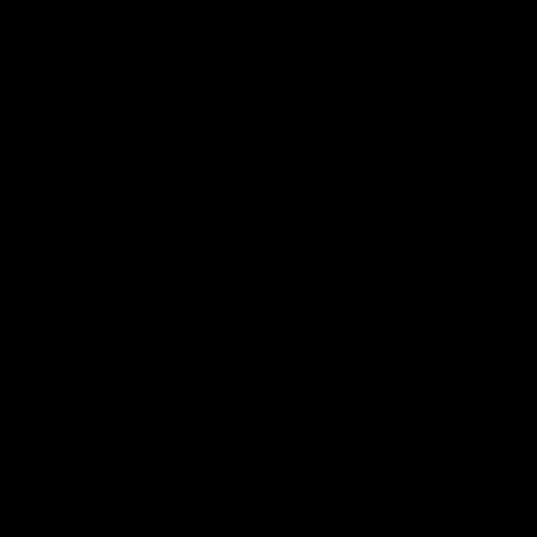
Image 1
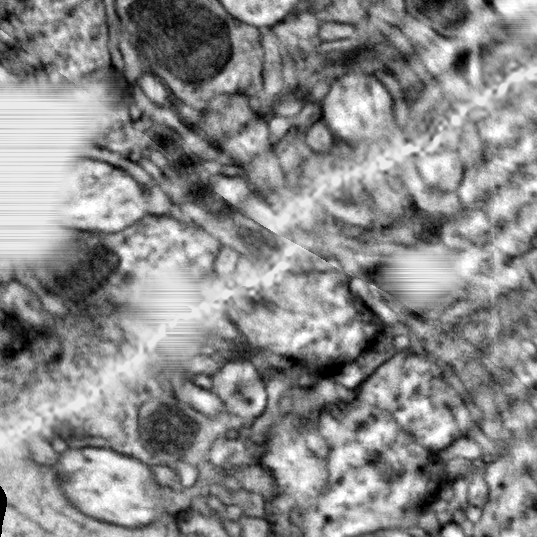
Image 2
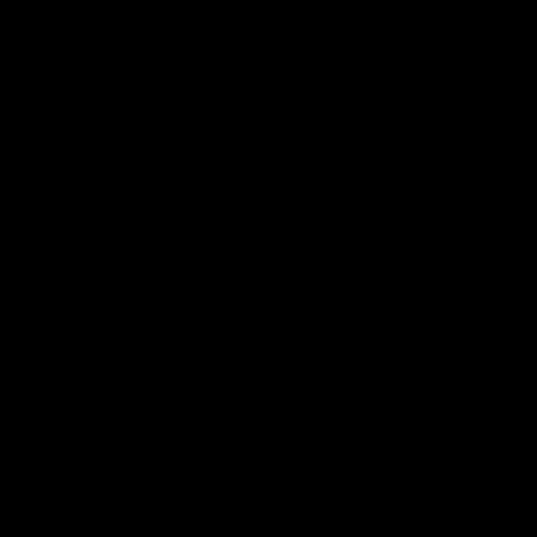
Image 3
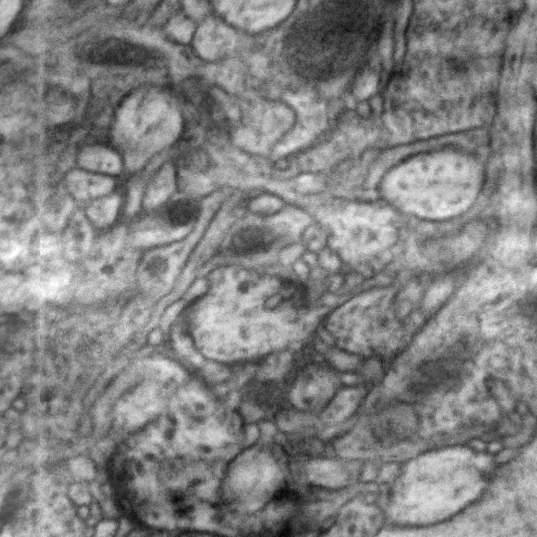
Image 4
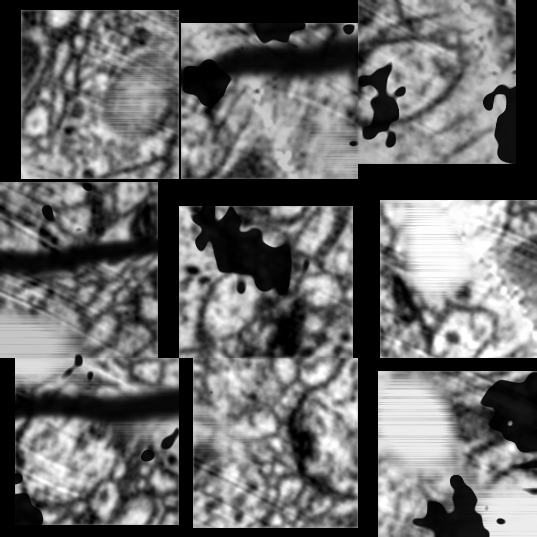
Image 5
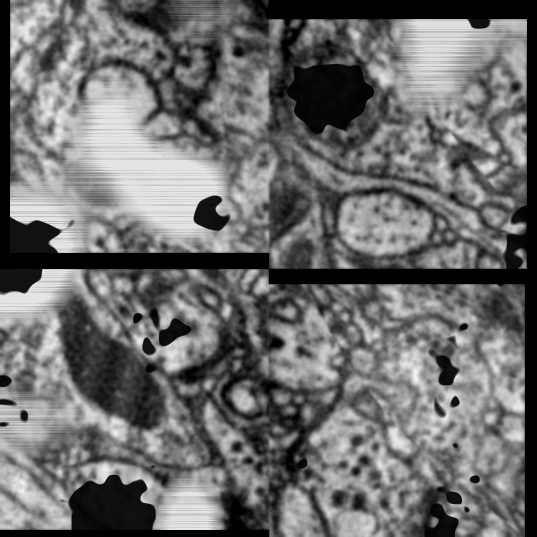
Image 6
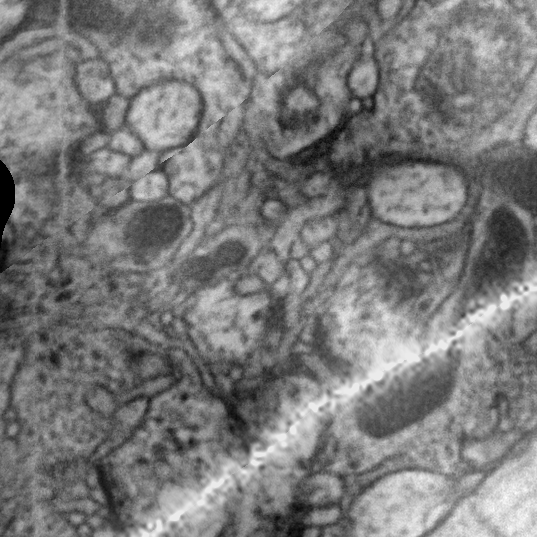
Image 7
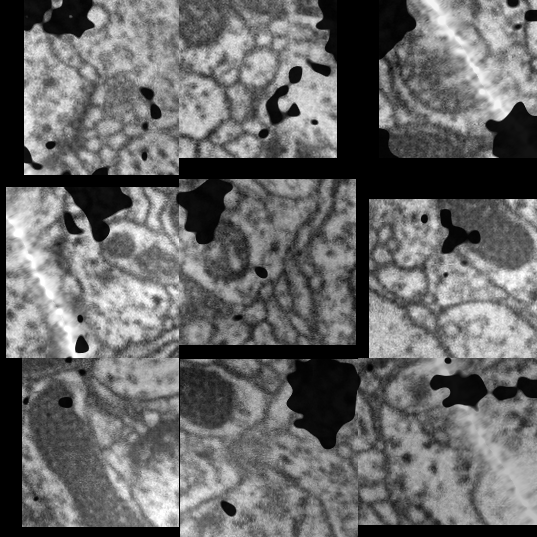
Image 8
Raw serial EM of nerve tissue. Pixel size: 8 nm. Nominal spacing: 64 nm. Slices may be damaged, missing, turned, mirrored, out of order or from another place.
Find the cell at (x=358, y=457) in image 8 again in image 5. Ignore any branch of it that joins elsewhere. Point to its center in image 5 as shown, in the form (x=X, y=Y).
(x=320, y=292)

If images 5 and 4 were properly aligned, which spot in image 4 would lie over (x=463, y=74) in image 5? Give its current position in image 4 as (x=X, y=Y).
(x=491, y=479)

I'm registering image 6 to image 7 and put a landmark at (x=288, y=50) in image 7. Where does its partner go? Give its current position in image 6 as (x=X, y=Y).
(x=514, y=70)

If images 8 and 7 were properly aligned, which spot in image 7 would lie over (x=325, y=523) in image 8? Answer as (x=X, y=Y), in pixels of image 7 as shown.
(x=22, y=359)

